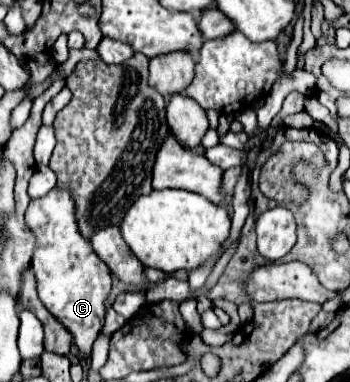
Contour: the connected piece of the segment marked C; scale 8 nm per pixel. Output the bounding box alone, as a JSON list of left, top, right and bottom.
[25,189,111,361]

